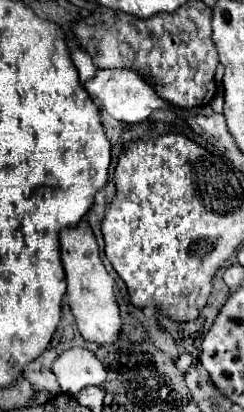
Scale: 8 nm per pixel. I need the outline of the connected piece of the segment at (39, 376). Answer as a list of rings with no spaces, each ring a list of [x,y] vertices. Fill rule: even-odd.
[[[42,369],[42,371],[34,371],[28,375],[30,383],[34,385],[36,391],[50,391],[52,395],[58,395],[62,393],[60,391],[60,385],[58,385],[58,379],[56,375],[50,371],[50,369]]]

